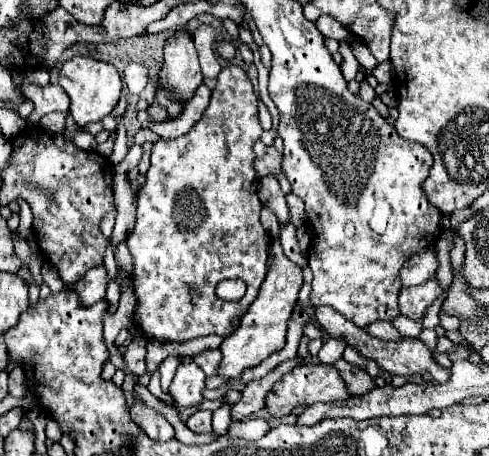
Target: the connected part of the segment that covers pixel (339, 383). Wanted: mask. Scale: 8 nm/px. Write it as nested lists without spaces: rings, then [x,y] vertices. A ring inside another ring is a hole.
[[[306,364],[306,366],[298,366],[294,368],[290,374],[286,374],[284,378],[280,378],[272,390],[266,396],[266,410],[268,414],[272,414],[274,418],[284,418],[288,414],[292,414],[292,410],[296,406],[312,406],[316,402],[338,402],[338,400],[348,400],[350,392],[346,388],[344,378],[340,376],[340,372],[334,366],[318,366],[318,364]]]

